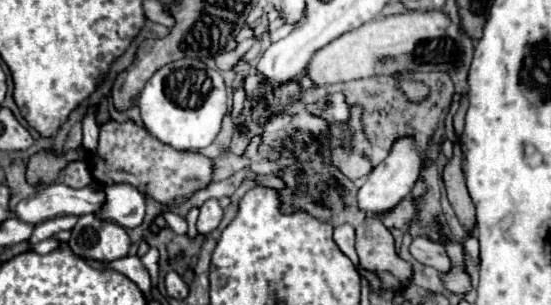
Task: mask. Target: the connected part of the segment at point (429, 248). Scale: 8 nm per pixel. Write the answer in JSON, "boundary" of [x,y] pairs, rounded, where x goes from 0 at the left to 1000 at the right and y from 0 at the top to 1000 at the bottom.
{"boundary":[[[753,774],[746,787],[742,826],[771,872],[786,872],[793,885],[811,885],[811,872],[819,872],[819,859],[811,859],[811,833],[804,833],[804,813],[768,774]]]}

